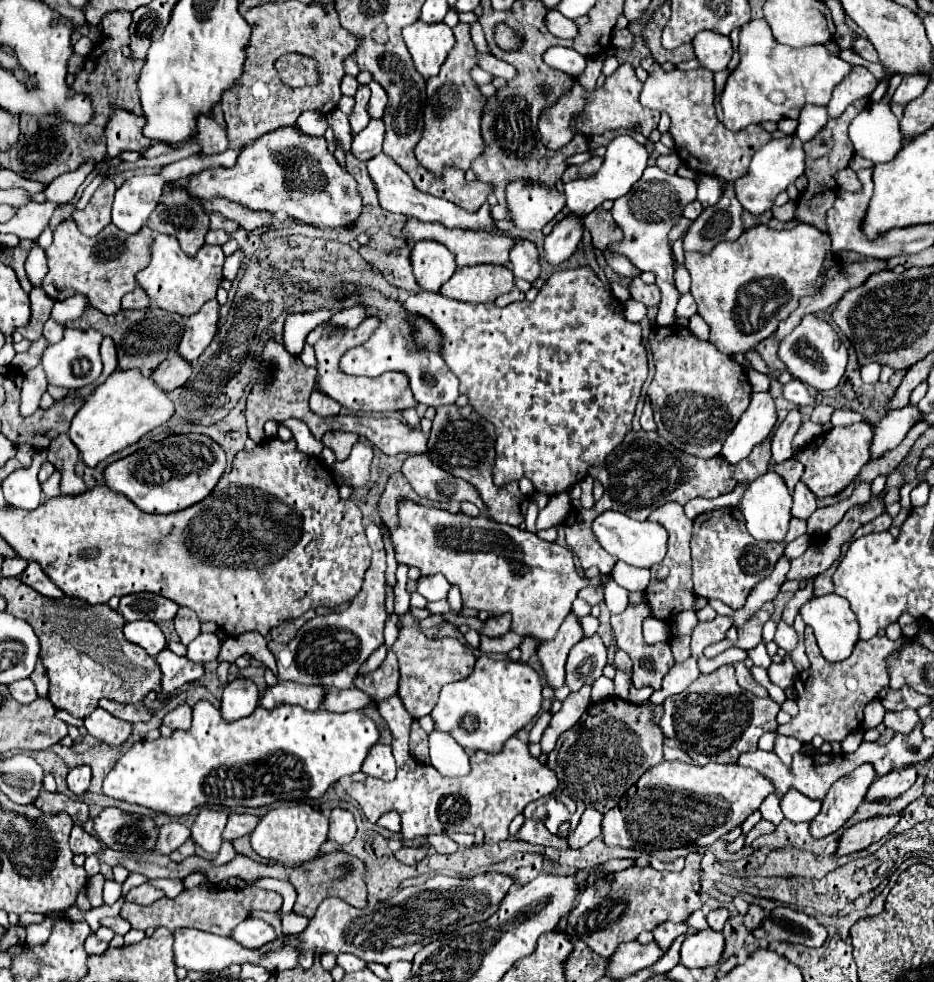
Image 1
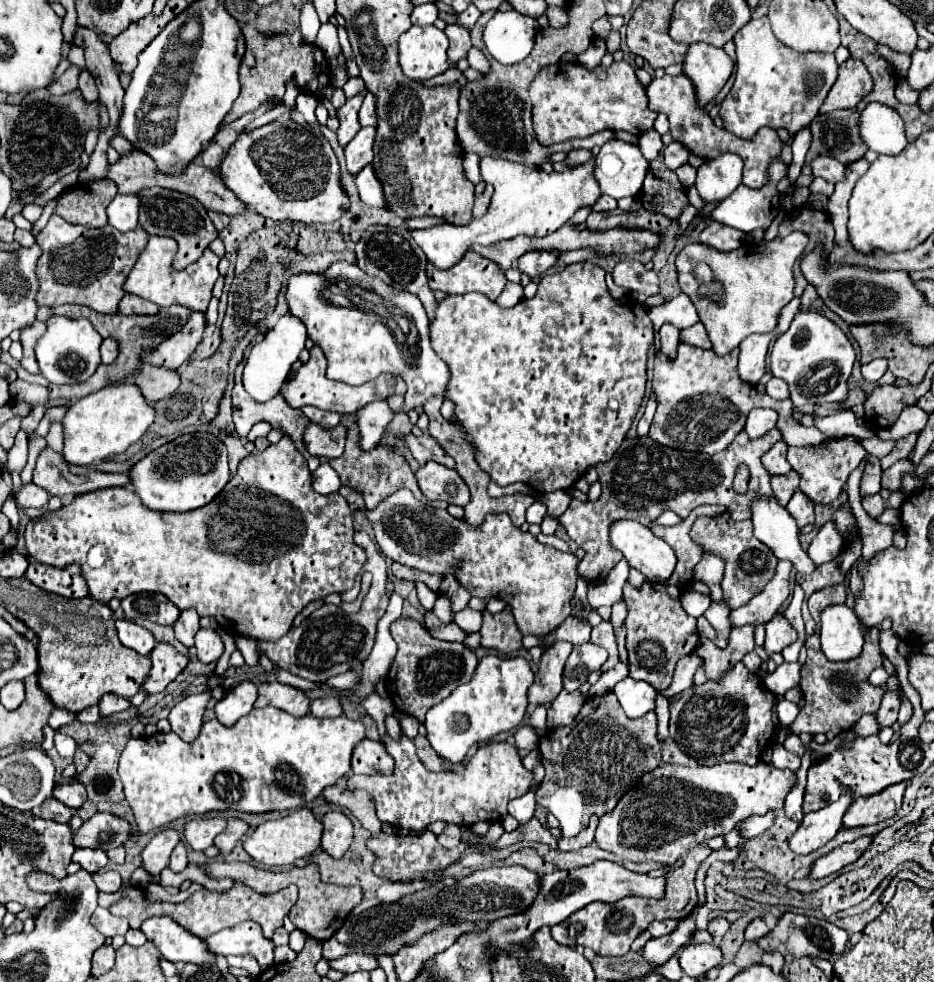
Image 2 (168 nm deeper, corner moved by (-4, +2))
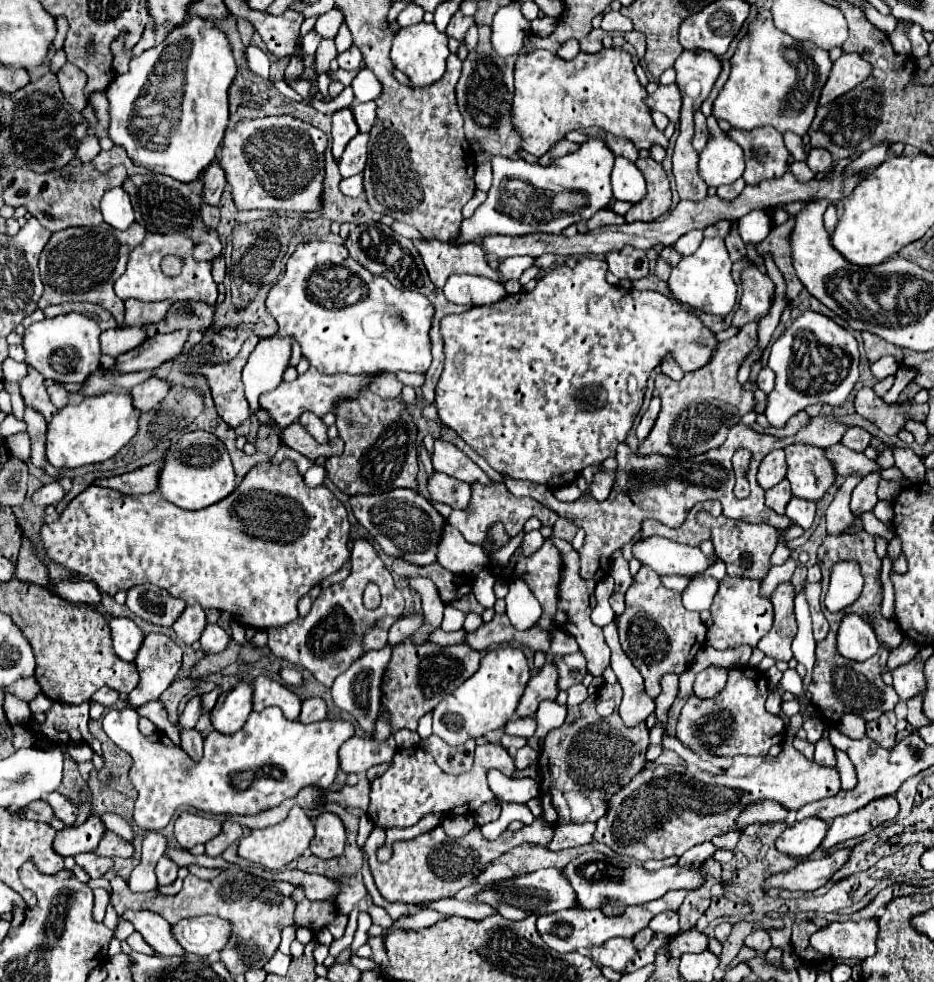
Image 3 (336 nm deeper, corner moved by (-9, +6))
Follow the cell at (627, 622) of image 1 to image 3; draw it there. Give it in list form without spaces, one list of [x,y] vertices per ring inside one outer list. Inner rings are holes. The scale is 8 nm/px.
[[[641,566],[633,580],[633,586],[625,594],[625,612],[615,618],[615,624],[623,652],[641,672],[647,694],[657,698],[661,676],[667,672],[681,674],[691,666],[693,656],[705,646],[707,628],[699,620],[697,612],[685,610],[681,594],[667,590],[649,566]]]

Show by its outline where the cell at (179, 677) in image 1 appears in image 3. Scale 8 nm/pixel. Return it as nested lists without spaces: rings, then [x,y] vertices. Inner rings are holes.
[[[147,634],[135,656],[139,684],[129,692],[127,704],[137,708],[149,700],[157,700],[171,686],[181,668],[183,650],[165,634]]]

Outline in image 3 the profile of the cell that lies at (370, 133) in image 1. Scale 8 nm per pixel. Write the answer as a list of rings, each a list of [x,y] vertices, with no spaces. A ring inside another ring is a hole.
[[[357,134],[347,144],[343,156],[339,158],[339,174],[343,178],[361,174],[365,162],[367,162],[367,134]]]

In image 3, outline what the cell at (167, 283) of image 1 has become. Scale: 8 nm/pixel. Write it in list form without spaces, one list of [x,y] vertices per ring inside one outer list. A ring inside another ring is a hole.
[[[147,234],[145,240],[131,250],[127,268],[123,276],[115,282],[115,294],[125,302],[129,298],[141,302],[157,302],[157,300],[199,300],[207,304],[215,304],[217,286],[211,278],[211,262],[197,262],[191,256],[193,242],[187,236],[177,234]],[[163,256],[179,256],[183,260],[183,270],[179,276],[165,276],[159,268]]]

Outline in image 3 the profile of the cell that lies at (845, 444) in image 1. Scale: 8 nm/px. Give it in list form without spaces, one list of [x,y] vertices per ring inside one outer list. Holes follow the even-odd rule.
[[[793,444],[785,448],[785,456],[793,496],[815,502],[835,484],[835,470],[823,450],[809,444]]]

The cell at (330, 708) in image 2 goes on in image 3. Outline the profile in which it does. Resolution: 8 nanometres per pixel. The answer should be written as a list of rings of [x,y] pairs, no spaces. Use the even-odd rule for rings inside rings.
[[[309,698],[309,700],[305,700],[303,706],[301,706],[299,722],[303,722],[303,724],[311,724],[311,722],[325,720],[325,716],[327,716],[325,702],[323,702],[321,698]]]

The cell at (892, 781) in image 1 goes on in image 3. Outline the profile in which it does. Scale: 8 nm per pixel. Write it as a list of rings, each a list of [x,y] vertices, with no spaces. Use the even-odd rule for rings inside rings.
[[[887,796],[887,798],[873,800],[865,808],[859,808],[851,814],[835,818],[827,830],[827,836],[819,844],[817,854],[827,852],[835,844],[843,844],[851,838],[859,838],[871,832],[873,828],[885,824],[887,820],[893,820],[897,814],[899,814],[899,806],[897,806],[895,796]]]

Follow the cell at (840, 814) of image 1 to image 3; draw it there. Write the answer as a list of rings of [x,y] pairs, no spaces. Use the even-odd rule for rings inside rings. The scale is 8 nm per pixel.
[[[807,818],[787,828],[775,840],[775,848],[781,854],[791,856],[791,858],[807,858],[811,856],[811,852],[817,850],[819,842],[823,842],[827,828],[829,828],[829,822],[823,822],[819,818]]]

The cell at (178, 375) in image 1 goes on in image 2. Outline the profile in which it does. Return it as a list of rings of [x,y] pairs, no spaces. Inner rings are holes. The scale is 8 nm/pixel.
[[[144,364],[140,374],[134,374],[134,378],[130,378],[130,380],[140,386],[142,394],[146,396],[146,400],[150,404],[170,396],[180,386],[180,374],[176,370],[170,370],[164,366],[154,366],[154,364]]]

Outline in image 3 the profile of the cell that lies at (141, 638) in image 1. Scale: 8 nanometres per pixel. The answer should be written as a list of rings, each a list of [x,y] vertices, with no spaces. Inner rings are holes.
[[[111,618],[109,630],[117,658],[125,662],[133,662],[135,650],[139,650],[139,642],[143,642],[143,632],[129,618]]]

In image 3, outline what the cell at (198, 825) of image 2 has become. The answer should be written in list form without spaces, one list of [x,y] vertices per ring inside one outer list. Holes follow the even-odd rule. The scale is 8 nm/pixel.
[[[183,812],[175,820],[175,838],[181,848],[189,850],[195,844],[205,844],[215,838],[221,830],[221,822],[215,818]]]

